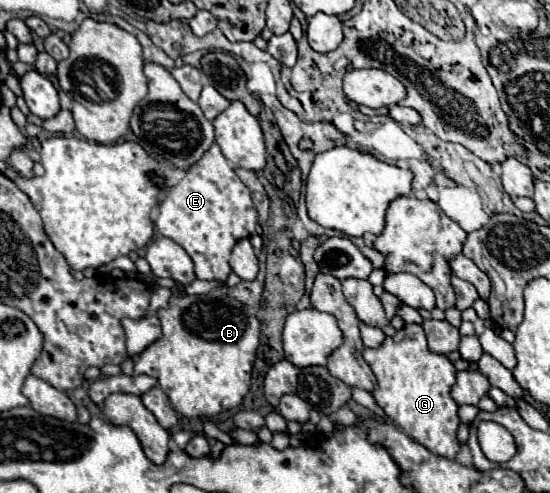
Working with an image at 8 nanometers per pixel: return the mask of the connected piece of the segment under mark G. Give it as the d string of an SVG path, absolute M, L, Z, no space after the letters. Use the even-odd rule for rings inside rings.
M405 324L395 336L387 336L381 346L365 348L363 358L377 376L379 386L373 396L385 414L433 454L455 458L461 448L457 440L457 426L461 424L459 404L451 398L457 370L445 354L429 350L421 324Z

